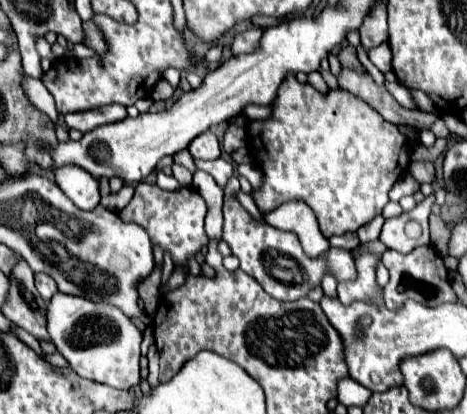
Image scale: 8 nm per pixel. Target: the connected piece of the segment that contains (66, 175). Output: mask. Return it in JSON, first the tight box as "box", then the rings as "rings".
{"box":[53,165,101,211],"rings":[[[61,165],[53,169],[55,183],[59,189],[83,211],[91,211],[99,205],[101,193],[99,193],[99,181],[91,177],[85,169],[79,169],[77,165]]]}

